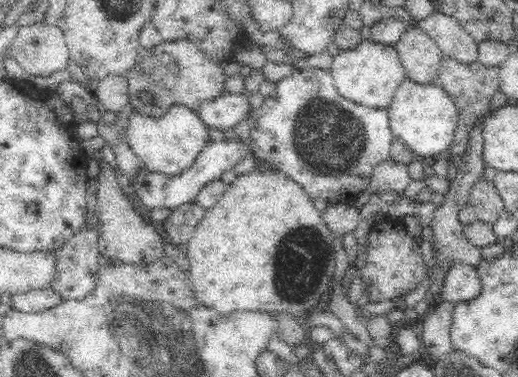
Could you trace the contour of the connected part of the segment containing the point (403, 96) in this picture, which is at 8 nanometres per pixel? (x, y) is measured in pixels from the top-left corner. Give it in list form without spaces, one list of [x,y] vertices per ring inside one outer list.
[[[407,77],[398,86],[395,98],[388,107],[388,117],[390,120],[390,127],[394,136],[398,136],[401,140],[417,154],[423,157],[445,155],[451,144],[455,131],[457,130],[458,120],[460,117],[459,107],[453,103],[453,99],[442,87],[442,84],[437,80],[425,82],[421,84],[411,77]]]

